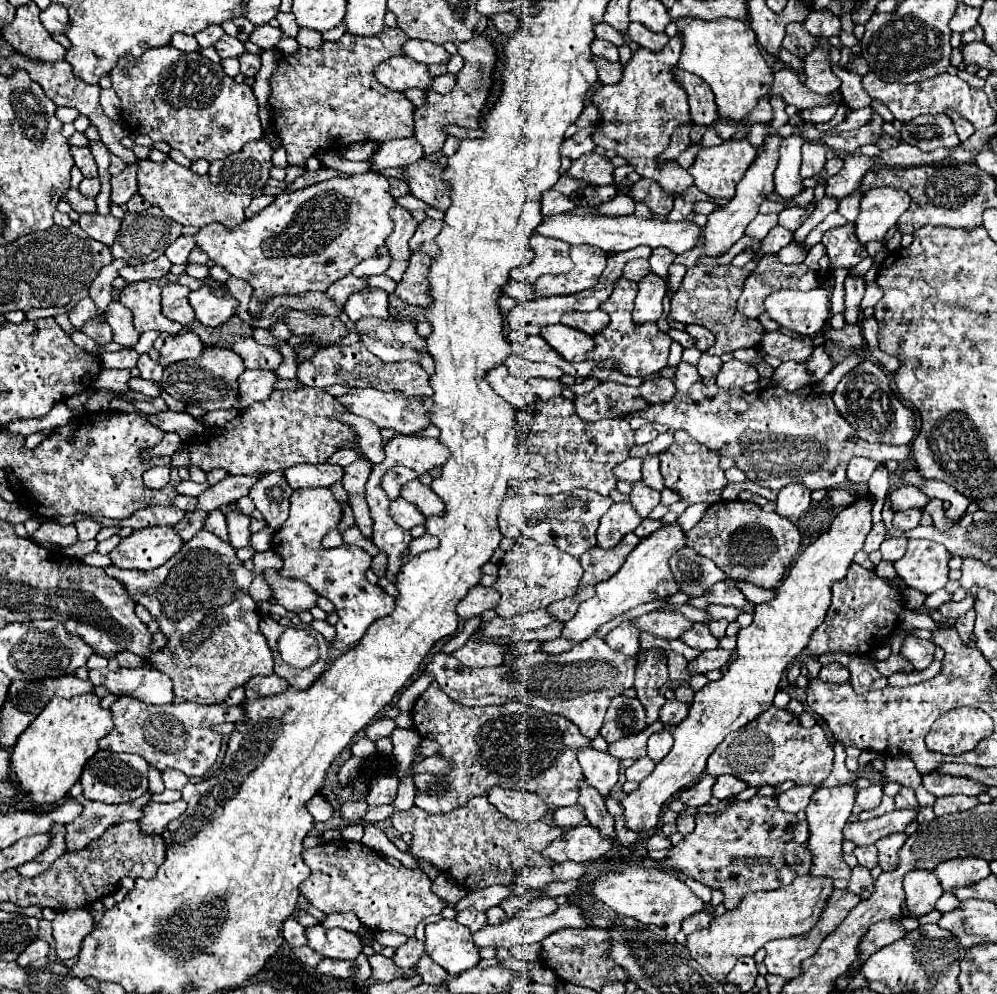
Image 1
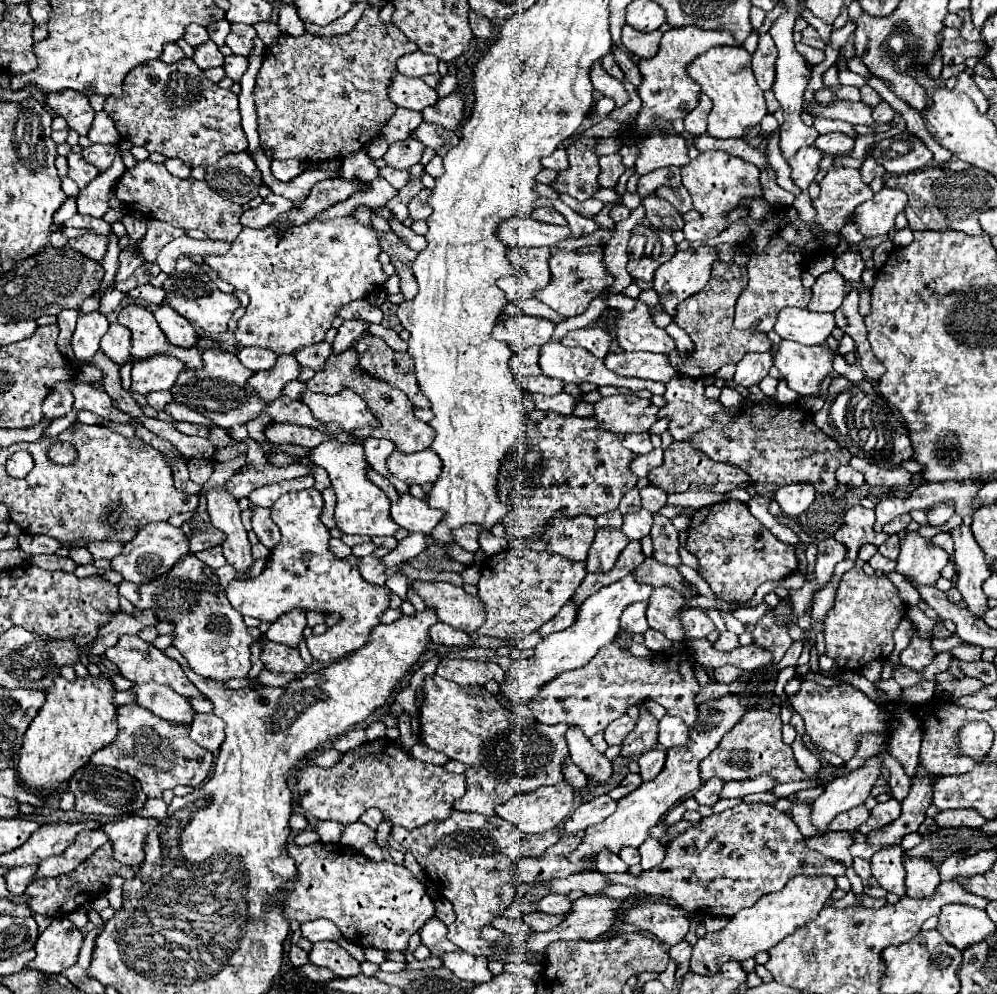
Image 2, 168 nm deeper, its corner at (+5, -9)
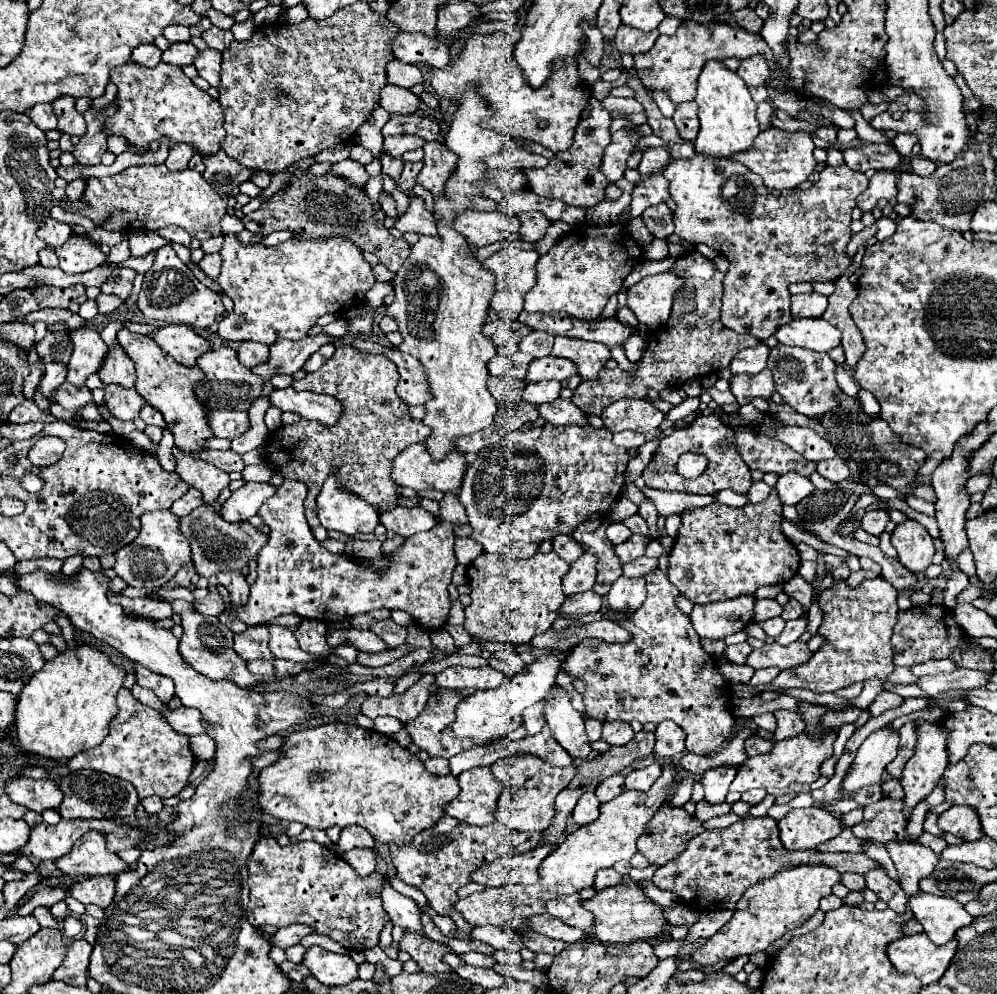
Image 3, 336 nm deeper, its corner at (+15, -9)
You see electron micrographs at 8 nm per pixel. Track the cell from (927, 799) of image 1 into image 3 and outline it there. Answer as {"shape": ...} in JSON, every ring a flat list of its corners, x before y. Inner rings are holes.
{"shape":[[940,779,940,782,935,786,931,794,926,798,926,801,930,806,936,806,945,801,944,796,944,781]]}

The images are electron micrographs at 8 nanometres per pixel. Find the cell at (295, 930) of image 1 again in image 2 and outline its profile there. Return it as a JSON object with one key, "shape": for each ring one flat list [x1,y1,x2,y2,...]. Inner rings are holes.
{"shape":[[290,946,288,958,290,958,290,962,292,962,294,966,304,966,304,964,310,962,310,960,308,960,308,954,306,954,300,946]]}

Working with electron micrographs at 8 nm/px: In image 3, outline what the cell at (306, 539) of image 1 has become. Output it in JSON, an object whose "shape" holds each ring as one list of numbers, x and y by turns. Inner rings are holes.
{"shape":[[284,480,278,492,260,506,258,516,270,528,270,534,256,558,258,578,250,586,248,602,240,608,230,604,230,612,238,620,246,626,256,626,282,614,298,614,322,622,340,622,376,608,400,608,412,614,426,630,444,628,452,608,446,586,458,564,454,556,454,528,468,524,468,516,456,492,444,494,440,500,440,520,436,528,410,536,406,544,392,554,390,566,378,572,368,570,348,554,332,554,320,546,304,518,302,502,306,492,304,482]]}

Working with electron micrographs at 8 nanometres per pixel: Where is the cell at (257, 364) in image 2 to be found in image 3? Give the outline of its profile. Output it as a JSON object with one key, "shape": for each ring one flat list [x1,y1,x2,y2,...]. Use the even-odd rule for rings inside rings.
{"shape":[[242,342,238,346,238,360,244,366,254,368,256,364,268,360,268,346,264,346,260,342]]}

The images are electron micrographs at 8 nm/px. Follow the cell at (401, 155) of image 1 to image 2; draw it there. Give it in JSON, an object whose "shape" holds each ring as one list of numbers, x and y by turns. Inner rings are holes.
{"shape":[[406,138,402,142,394,142,388,152,384,154,384,160,392,168,402,168,408,170,410,166,420,162,420,156,424,152,424,144,416,138]]}

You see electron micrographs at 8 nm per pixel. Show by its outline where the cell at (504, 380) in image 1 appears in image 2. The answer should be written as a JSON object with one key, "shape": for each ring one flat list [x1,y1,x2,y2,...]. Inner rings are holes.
{"shape":[[562,392,562,394,556,394,556,396,538,396,538,394,532,394,532,400,536,404,538,410,554,410,558,414,564,414,564,416,570,416,574,406,576,406,576,398]]}

